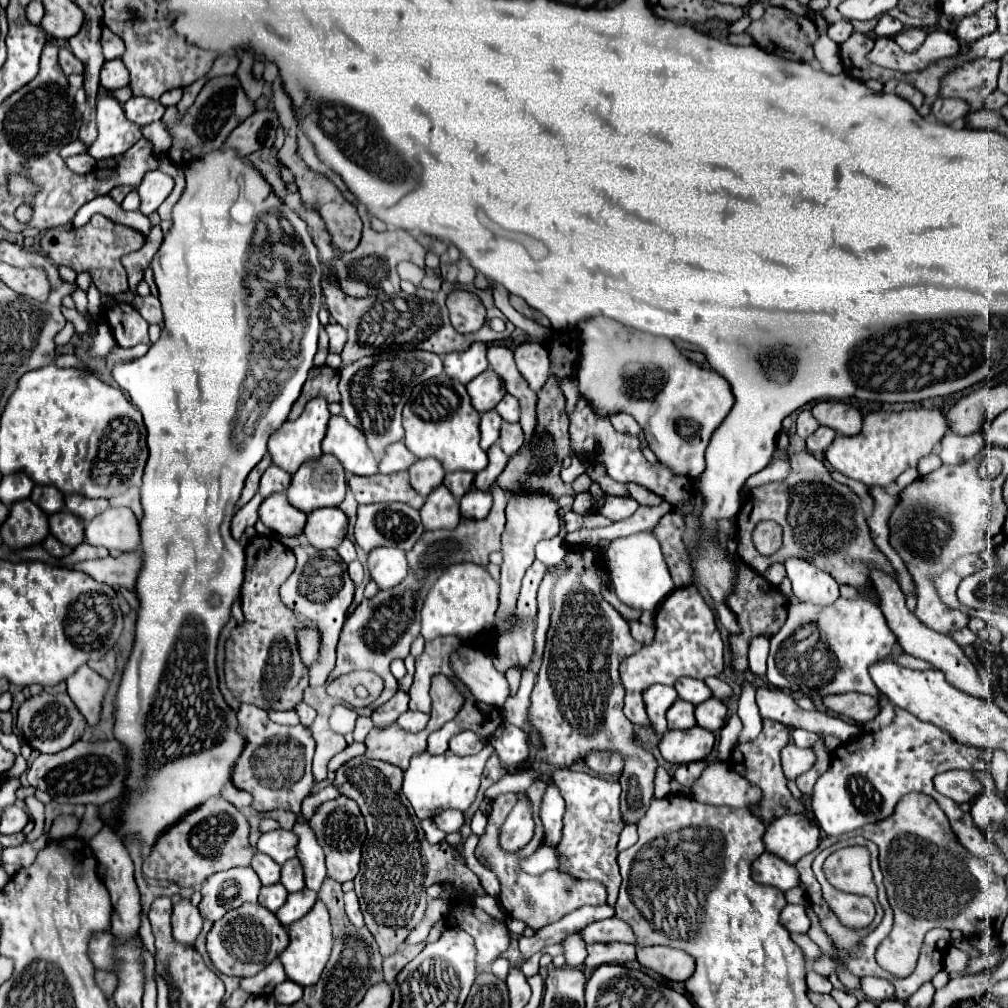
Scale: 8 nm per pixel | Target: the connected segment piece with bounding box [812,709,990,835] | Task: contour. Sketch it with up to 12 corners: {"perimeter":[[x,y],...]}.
{"perimeter":[[896,709],[832,751],[812,791],[826,835],[892,815],[990,755]]}

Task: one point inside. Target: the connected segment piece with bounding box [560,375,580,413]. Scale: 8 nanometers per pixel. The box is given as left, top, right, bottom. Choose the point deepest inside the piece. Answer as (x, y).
(569, 386)

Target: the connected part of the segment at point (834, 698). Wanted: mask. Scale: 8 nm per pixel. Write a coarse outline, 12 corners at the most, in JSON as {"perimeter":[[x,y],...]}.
{"perimeter":[[862,693],[824,697],[824,705],[858,723],[880,713],[876,697]]}

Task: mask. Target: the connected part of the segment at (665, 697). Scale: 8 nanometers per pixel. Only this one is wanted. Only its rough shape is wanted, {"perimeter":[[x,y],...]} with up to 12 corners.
{"perimeter":[[654,685],[642,693],[656,733],[666,733],[666,711],[678,699],[674,687]]}

